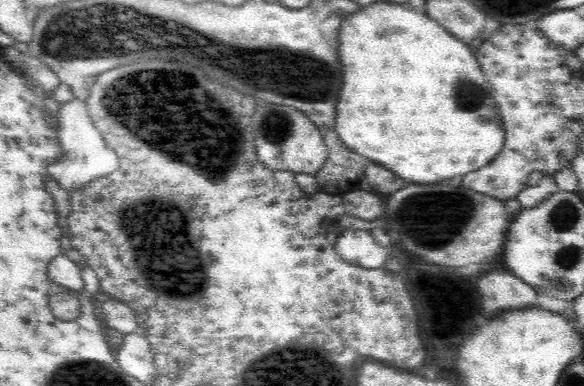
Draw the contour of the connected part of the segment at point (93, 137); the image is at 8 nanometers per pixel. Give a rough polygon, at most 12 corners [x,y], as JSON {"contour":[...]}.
{"contour":[[86,101],[60,104],[62,157],[48,174],[67,192],[120,168]]}

